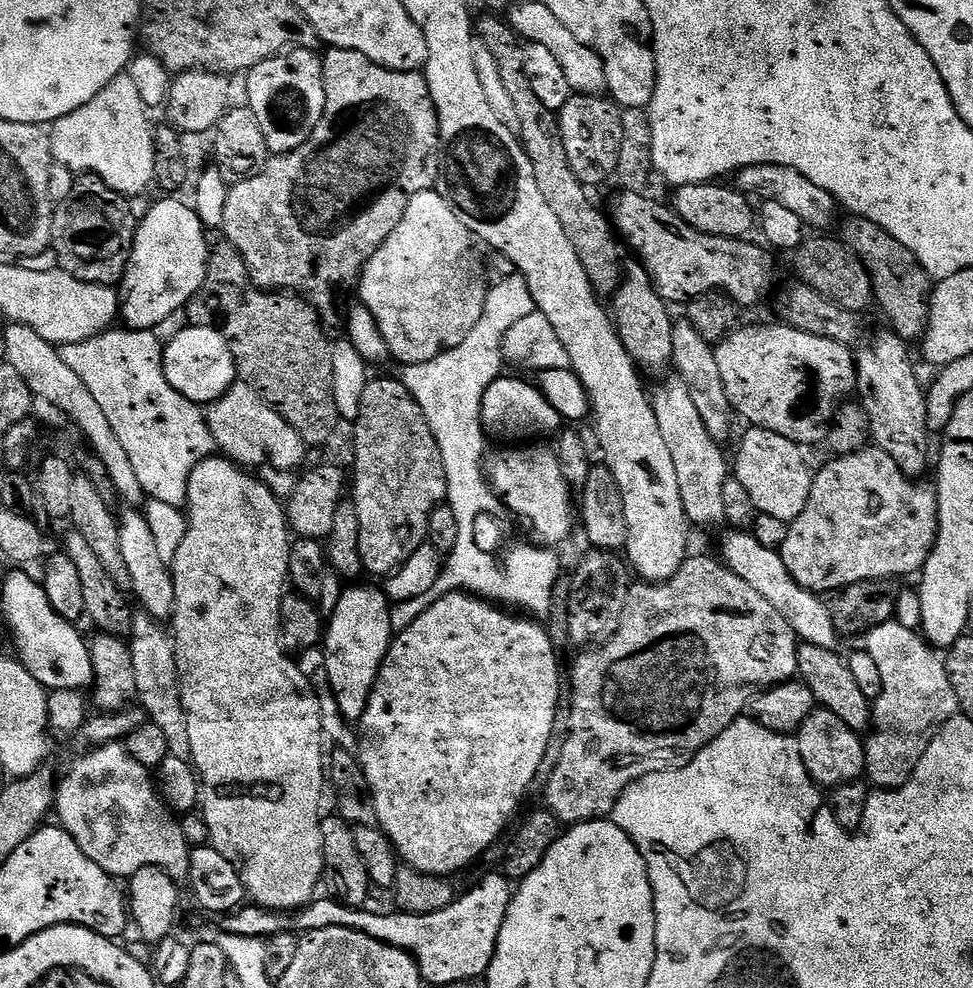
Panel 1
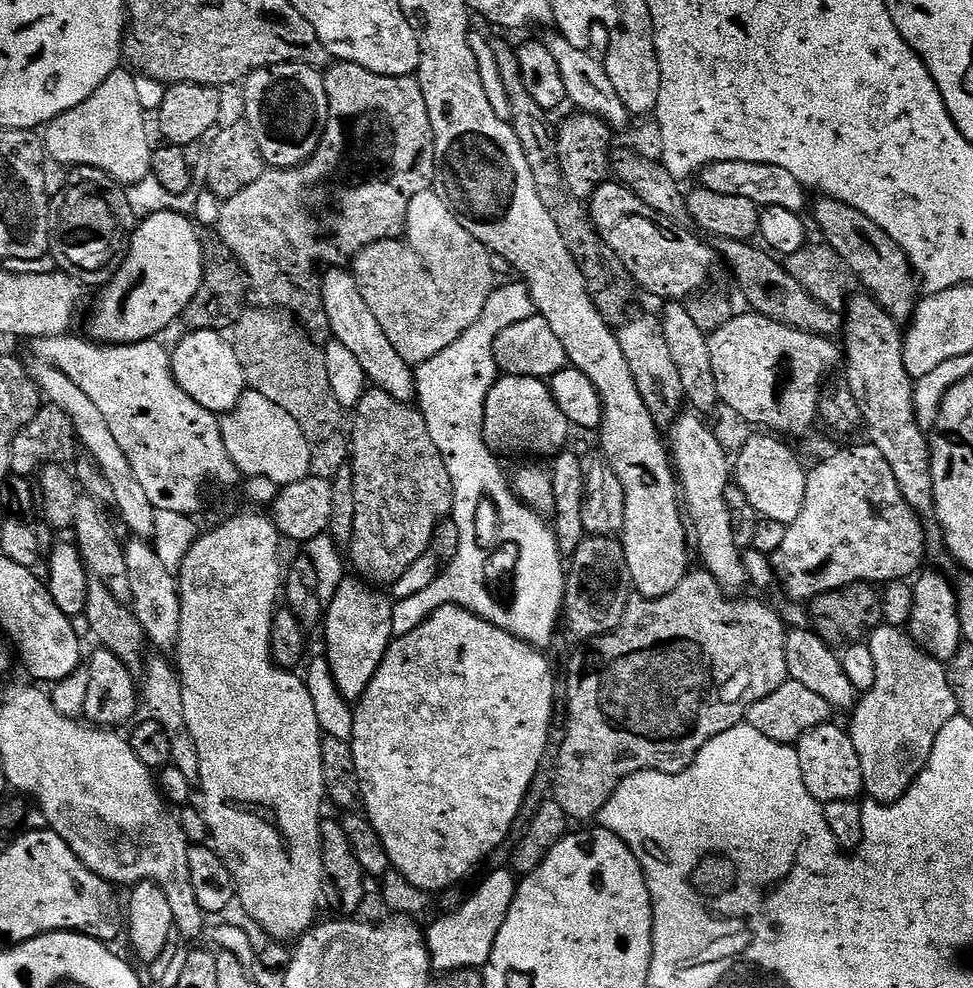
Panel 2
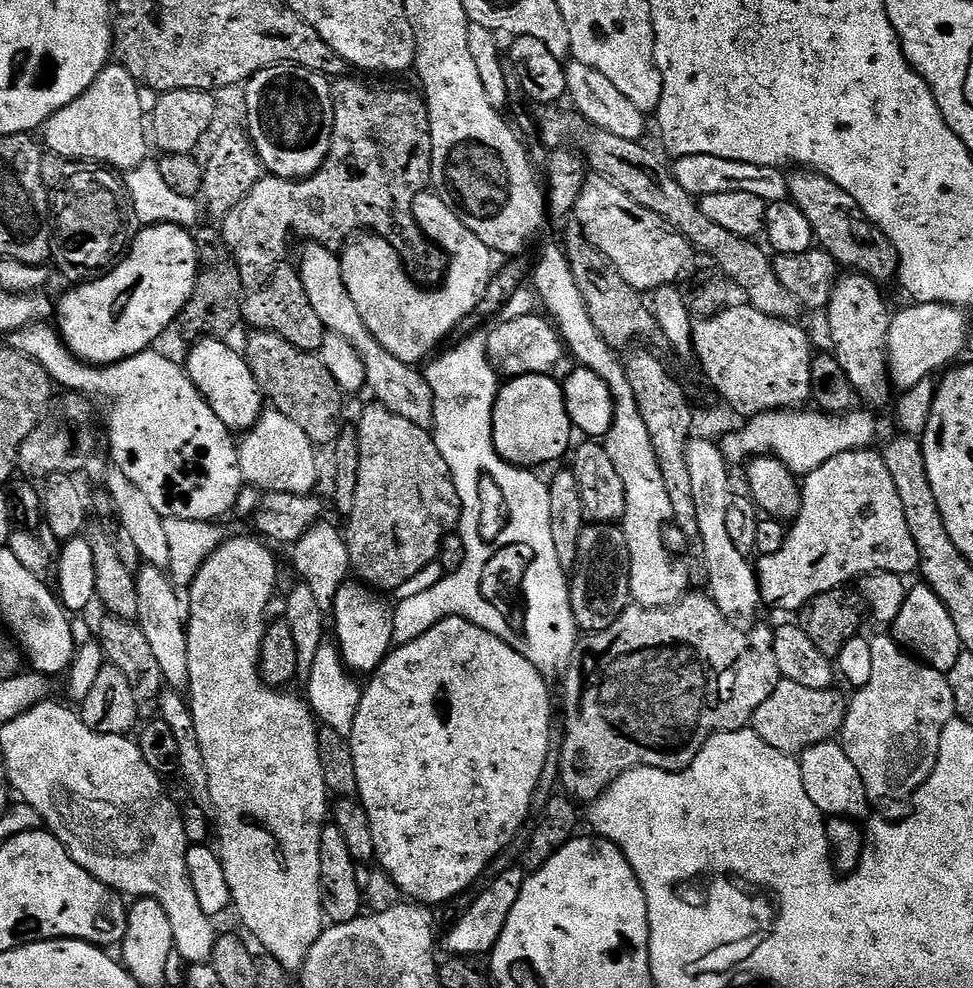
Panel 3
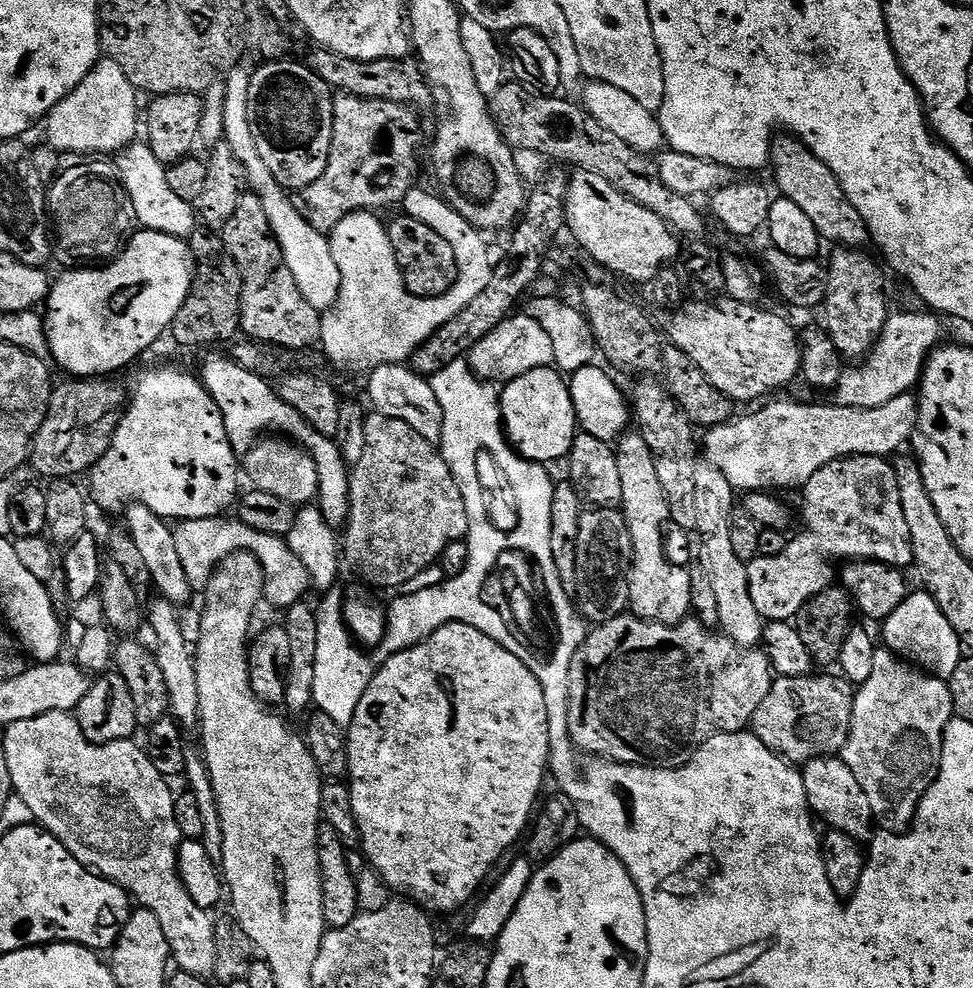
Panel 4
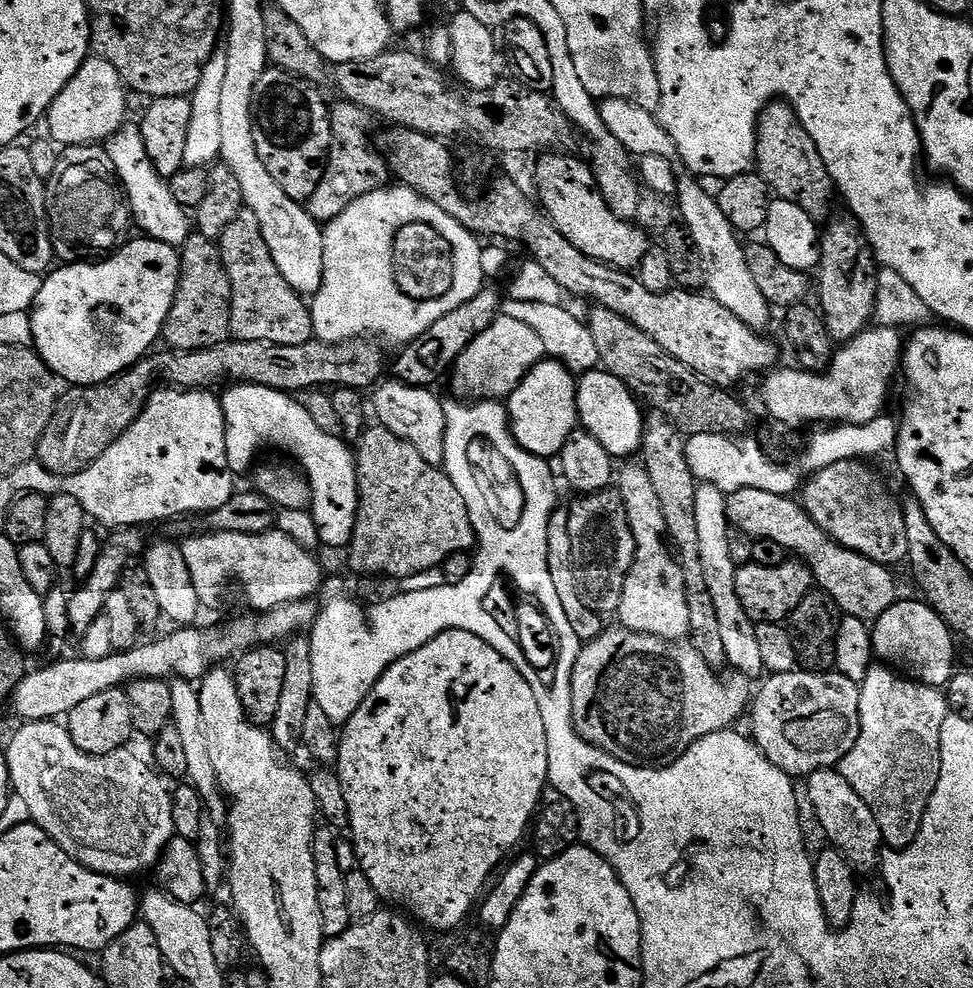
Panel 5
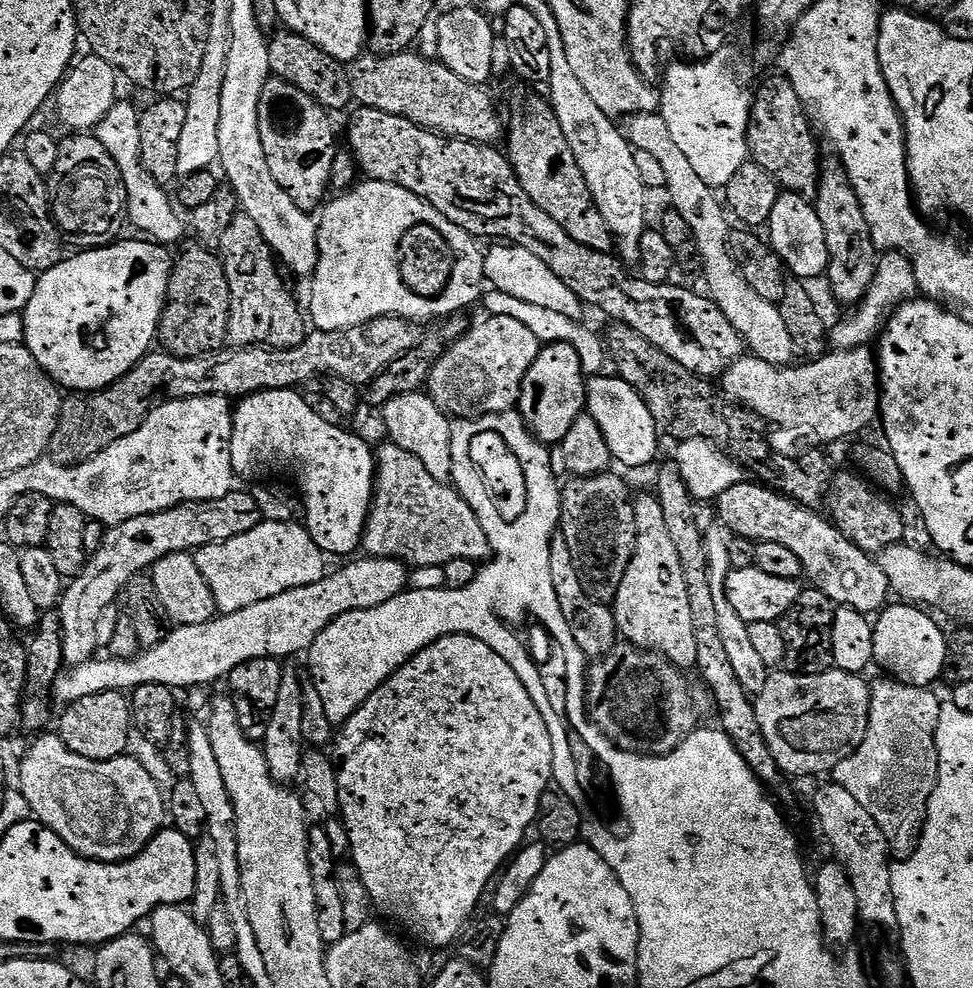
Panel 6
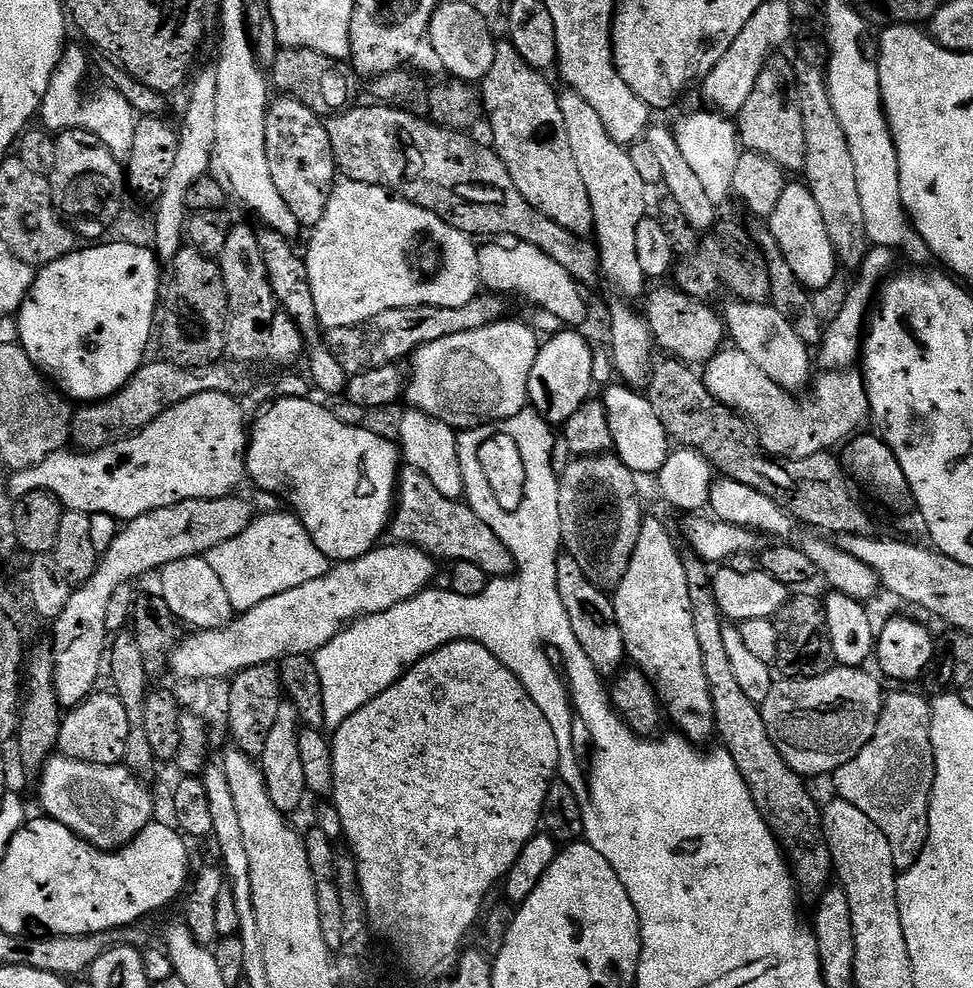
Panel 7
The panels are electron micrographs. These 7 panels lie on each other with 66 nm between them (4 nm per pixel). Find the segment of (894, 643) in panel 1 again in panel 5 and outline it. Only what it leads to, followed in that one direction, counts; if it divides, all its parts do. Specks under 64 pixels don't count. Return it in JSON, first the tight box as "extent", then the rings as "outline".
{"extent":[838,666,950,849],"outline":[[[888,666],[869,668],[866,678],[860,684],[858,742],[854,742],[854,750],[850,750],[850,754],[840,760],[838,770],[842,778],[846,778],[850,786],[854,786],[854,791],[860,795],[862,802],[870,806],[874,818],[878,818],[878,826],[889,849],[909,848],[918,838],[924,812],[938,786],[942,770],[940,731],[942,722],[946,722],[950,715],[948,704],[950,705],[949,697],[941,689],[921,684]]]}

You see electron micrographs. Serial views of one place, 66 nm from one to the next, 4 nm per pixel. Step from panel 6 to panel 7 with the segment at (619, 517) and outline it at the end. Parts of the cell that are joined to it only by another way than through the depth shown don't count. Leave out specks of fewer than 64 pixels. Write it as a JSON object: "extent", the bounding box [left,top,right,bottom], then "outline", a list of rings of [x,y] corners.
{"extent":[558,454,646,590],"outline":[[[615,454],[577,456],[569,461],[558,476],[563,551],[582,566],[582,574],[586,574],[594,586],[615,590],[630,566],[646,515],[636,497],[637,473],[631,472]]]}

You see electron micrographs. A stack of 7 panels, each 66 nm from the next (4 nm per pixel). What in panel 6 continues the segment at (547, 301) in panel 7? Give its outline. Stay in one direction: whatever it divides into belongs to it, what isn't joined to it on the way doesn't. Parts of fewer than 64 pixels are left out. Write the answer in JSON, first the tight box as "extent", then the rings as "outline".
{"extent":[484,242,586,321],"outline":[[[500,242],[495,245],[497,248],[487,249],[484,258],[484,278],[493,289],[502,291],[503,294],[510,294],[519,301],[530,302],[531,305],[543,306],[545,309],[554,310],[567,318],[583,321],[585,319],[586,305],[577,298],[574,290],[538,258],[538,254],[530,254],[530,250],[509,246]]]}

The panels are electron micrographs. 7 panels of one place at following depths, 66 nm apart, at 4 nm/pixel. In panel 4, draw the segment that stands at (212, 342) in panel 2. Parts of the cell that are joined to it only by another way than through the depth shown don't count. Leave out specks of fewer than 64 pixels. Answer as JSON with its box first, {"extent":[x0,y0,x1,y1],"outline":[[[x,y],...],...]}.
{"extent":[198,355,350,530],"outline":[[[227,355],[212,356],[204,364],[204,369],[198,372],[198,379],[214,398],[218,410],[222,414],[222,422],[226,426],[226,434],[230,446],[238,454],[248,452],[253,448],[257,440],[265,435],[267,428],[273,428],[273,433],[287,438],[305,448],[314,458],[314,466],[318,466],[318,482],[320,483],[320,494],[318,507],[326,522],[335,530],[340,530],[347,525],[348,507],[348,478],[350,475],[349,465],[344,463],[342,454],[338,450],[335,439],[331,436],[318,434],[280,396],[275,387],[272,388],[265,377],[254,374],[242,366],[238,366]]]}

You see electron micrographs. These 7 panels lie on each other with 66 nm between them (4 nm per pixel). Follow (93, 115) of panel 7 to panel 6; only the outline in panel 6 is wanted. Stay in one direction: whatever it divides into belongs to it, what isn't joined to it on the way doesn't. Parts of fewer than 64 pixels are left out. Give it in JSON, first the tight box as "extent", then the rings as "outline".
{"extent":[94,87,186,246],"outline":[[[135,87],[132,92],[132,102],[137,108],[132,104],[118,102],[112,107],[110,114],[106,114],[106,118],[102,118],[102,122],[95,128],[94,134],[100,139],[102,146],[106,146],[106,150],[110,150],[110,158],[114,158],[114,162],[118,162],[118,170],[122,170],[122,178],[127,192],[126,216],[129,223],[132,222],[134,227],[142,231],[139,233],[146,235],[155,243],[173,246],[172,244],[183,241],[184,228],[186,232],[185,221],[183,224],[181,218],[176,214],[177,209],[171,195],[164,193],[167,191],[157,185],[152,175],[144,168],[142,160],[140,112],[156,105],[160,97],[156,91],[145,88]]]}

